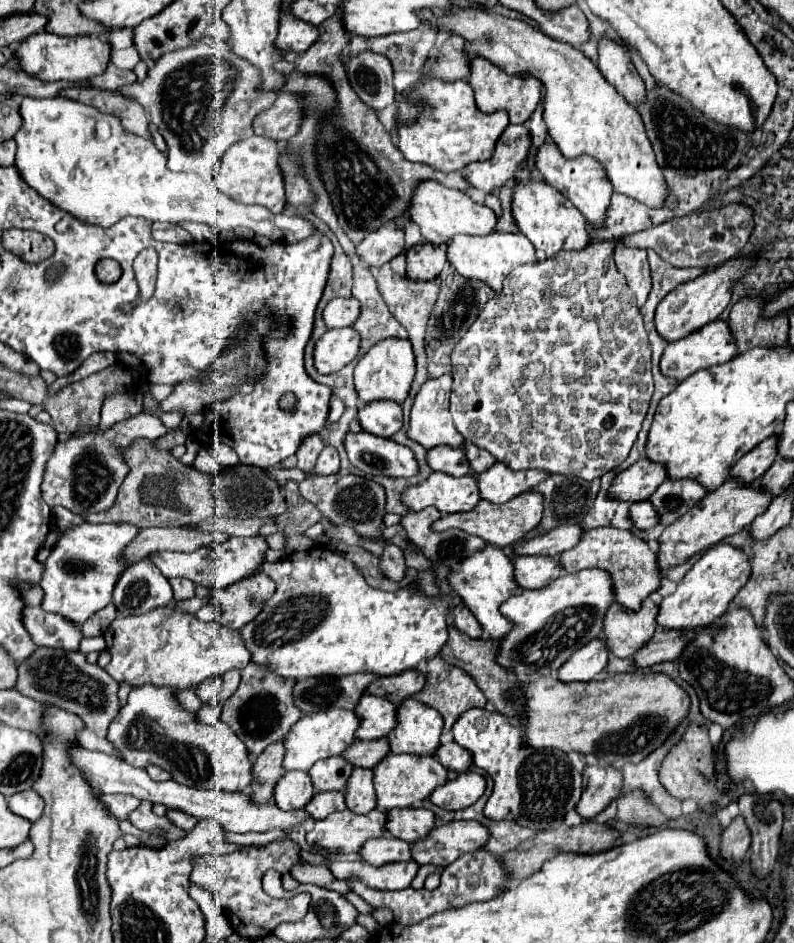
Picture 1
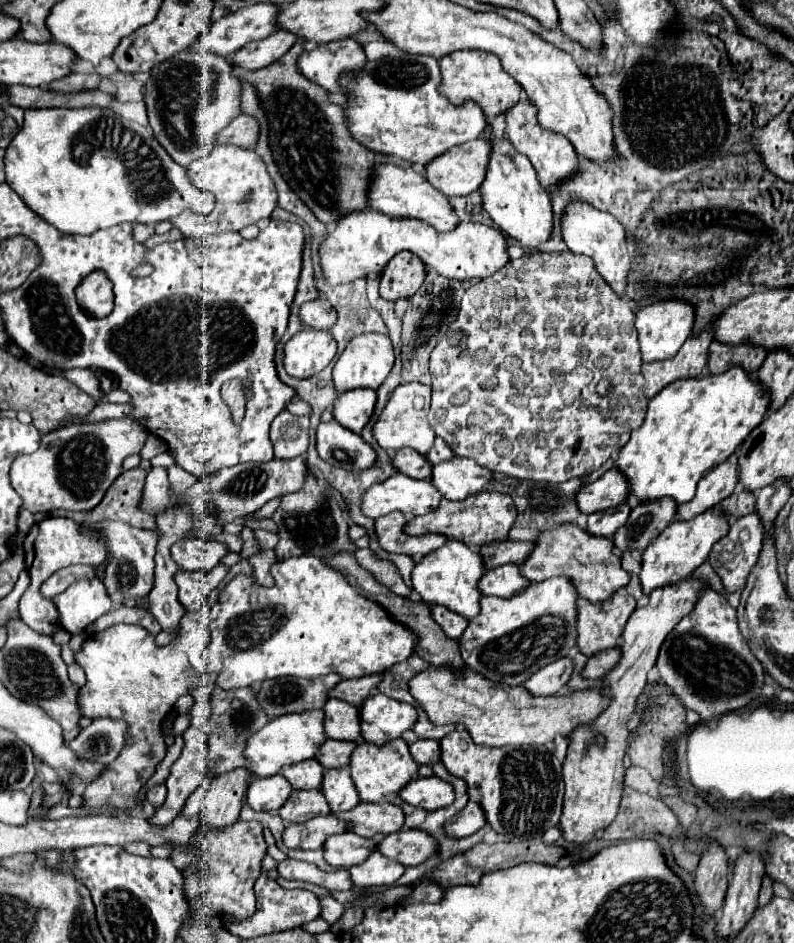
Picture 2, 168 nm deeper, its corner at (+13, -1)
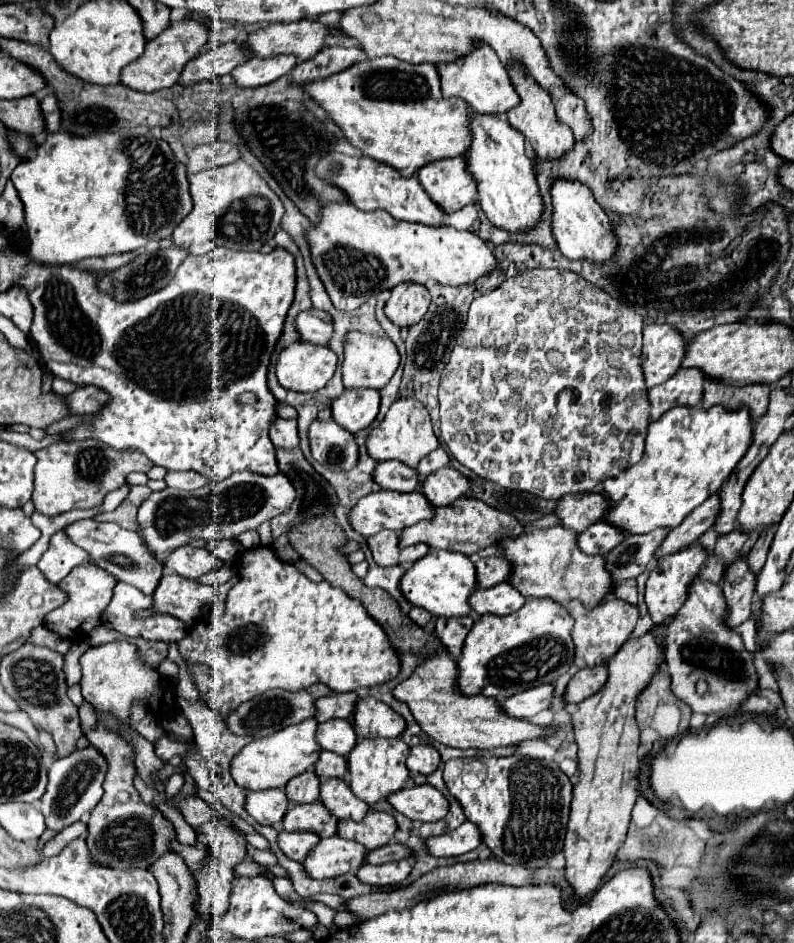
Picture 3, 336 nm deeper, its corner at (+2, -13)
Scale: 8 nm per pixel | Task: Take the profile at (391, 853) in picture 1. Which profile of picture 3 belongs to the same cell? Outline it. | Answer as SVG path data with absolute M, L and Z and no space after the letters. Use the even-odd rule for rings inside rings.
M332 835L328 839L320 839L310 849L302 861L302 867L312 879L330 879L358 869L364 861L364 855L366 849L360 847L360 843Z

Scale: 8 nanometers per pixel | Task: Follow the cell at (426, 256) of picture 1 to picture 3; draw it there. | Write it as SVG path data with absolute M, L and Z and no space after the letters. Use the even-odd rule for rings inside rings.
M400 283L400 287L392 289L392 295L384 307L386 317L392 319L398 327L412 327L420 321L430 305L430 293L424 285L416 283Z

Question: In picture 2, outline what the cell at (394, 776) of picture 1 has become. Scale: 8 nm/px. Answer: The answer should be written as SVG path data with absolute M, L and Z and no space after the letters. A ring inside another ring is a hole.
M393 739L383 747L359 741L357 749L351 755L351 777L355 781L361 801L367 801L367 803L379 803L385 795L401 791L411 779L417 777L417 771L419 771L419 765L411 757L409 745L403 739Z

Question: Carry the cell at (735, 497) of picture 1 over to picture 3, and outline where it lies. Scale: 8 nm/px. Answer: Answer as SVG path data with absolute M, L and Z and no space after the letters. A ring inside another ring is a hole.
M694 543L670 557L664 557L658 561L658 567L650 573L650 577L646 581L646 607L648 607L648 613L654 621L654 625L662 625L666 619L676 615L676 611L684 605L684 599L688 593L688 581L692 581L692 577L698 575L704 559L706 559L706 551L698 543Z

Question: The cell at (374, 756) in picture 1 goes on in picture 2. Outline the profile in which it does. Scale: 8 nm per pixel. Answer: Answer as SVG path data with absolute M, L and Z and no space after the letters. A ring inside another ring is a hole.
M327 739L323 743L323 747L317 751L315 759L319 759L325 769L341 769L341 767L349 767L351 763L351 753L355 751L357 743L353 741L333 741Z

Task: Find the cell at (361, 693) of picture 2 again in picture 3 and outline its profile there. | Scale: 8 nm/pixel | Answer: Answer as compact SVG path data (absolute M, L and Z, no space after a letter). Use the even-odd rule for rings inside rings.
M332 693L320 697L316 699L314 719L318 723L324 723L326 719L348 719L352 715L356 699L358 699L356 693Z

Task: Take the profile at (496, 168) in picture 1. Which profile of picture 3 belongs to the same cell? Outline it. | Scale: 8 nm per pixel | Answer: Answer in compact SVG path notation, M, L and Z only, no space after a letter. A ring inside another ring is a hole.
M462 155L426 163L418 171L418 181L444 213L462 209L476 195L476 183L468 175Z

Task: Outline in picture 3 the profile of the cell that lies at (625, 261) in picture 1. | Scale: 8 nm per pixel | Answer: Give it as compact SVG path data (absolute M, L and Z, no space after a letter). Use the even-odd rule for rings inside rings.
M556 179L550 187L552 195L552 235L556 237L556 247L568 259L592 259L604 263L612 259L616 251L616 237L612 235L612 225L596 203L592 191L580 181Z

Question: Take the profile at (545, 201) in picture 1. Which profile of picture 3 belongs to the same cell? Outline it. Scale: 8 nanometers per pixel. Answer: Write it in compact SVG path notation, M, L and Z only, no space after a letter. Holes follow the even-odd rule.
M472 113L468 129L470 129L470 135L472 135L472 143L470 143L468 151L464 153L464 159L468 163L466 169L478 185L478 203L480 203L482 211L486 213L486 217L496 227L502 227L502 229L508 229L508 231L526 231L526 229L534 227L540 219L540 213L542 213L542 197L540 197L540 191L538 191L536 175L532 171L532 159L526 157L524 135L520 131L512 129L510 123L500 115ZM494 161L504 161L504 163L500 167L494 167Z

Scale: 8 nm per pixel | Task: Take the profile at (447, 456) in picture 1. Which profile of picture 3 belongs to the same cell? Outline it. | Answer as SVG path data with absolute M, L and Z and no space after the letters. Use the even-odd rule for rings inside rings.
M382 461L376 465L372 471L372 479L382 487L390 491L400 491L400 493L410 493L416 491L420 481L414 469L404 467L404 463L396 461Z

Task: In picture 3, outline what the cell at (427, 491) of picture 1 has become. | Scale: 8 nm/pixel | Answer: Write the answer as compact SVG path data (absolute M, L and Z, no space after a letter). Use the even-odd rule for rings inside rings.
M380 489L376 493L364 495L350 511L348 511L348 523L356 533L360 533L364 539L370 535L376 535L382 529L392 529L392 531L402 531L404 527L416 525L422 519L432 517L432 503L424 499L418 491L414 493L396 493L396 491L386 491Z

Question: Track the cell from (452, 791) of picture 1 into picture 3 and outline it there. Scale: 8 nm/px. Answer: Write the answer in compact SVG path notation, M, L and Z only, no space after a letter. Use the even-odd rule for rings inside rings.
M414 785L388 795L386 801L412 821L436 821L448 813L448 801L432 785Z

